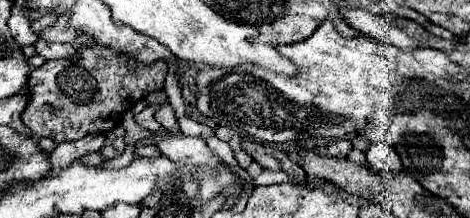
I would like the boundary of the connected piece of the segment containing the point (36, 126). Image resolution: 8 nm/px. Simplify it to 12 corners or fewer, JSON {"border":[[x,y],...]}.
{"border":[[79,47],[29,75],[23,123],[55,143],[109,133],[165,63]]}

